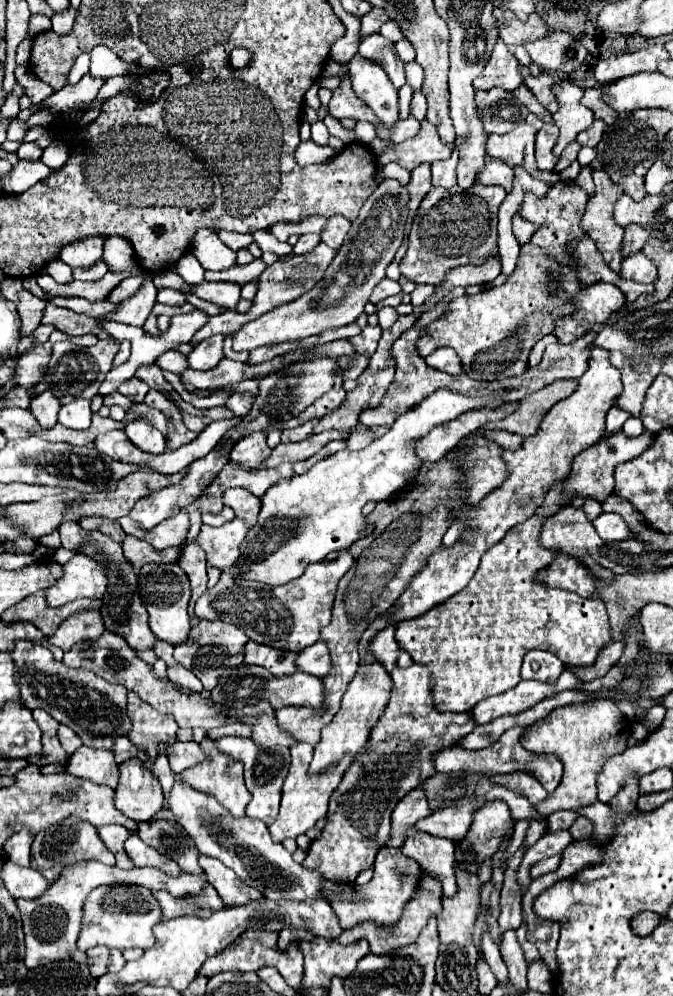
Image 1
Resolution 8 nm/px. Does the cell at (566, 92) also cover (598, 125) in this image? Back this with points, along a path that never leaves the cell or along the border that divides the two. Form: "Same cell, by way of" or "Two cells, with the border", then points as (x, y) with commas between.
Two cells, with the border (576, 140), (578, 134), (588, 128), (595, 119)

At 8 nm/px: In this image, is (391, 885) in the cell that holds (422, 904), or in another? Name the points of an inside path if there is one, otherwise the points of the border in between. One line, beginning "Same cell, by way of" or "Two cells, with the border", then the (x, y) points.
Two cells, with the border (399, 922), (399, 919), (403, 916), (404, 906), (406, 906), (408, 900), (413, 899), (416, 888), (419, 887), (422, 874)

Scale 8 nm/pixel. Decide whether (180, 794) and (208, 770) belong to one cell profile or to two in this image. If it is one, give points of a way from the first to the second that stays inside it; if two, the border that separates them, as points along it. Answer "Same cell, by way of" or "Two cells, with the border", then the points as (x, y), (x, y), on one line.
Two cells, with the border (177, 779), (184, 781), (197, 791), (215, 796), (220, 801), (220, 804), (230, 811), (234, 818), (243, 818), (245, 815)

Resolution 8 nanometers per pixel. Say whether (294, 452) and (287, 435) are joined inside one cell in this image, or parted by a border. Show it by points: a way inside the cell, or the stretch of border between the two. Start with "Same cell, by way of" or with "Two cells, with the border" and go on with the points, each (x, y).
Two cells, with the border (281, 443), (299, 442), (300, 440), (305, 440), (306, 438), (313, 436), (315, 433)

